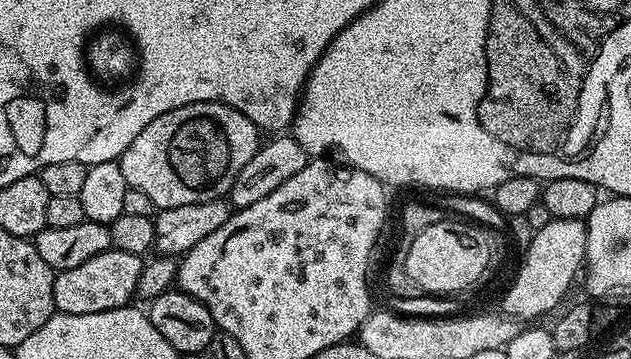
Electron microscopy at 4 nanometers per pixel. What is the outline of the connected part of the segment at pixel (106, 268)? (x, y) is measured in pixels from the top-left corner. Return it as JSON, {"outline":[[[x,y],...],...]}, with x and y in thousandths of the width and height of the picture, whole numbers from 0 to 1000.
{"outline":[[[177,688],[160,710],[147,710],[147,721],[124,744],[92,752],[84,788],[84,844],[89,864],[109,877],[147,877],[154,866],[208,850],[208,827],[212,830],[217,819],[217,788],[223,777],[228,735],[225,713]]]}

